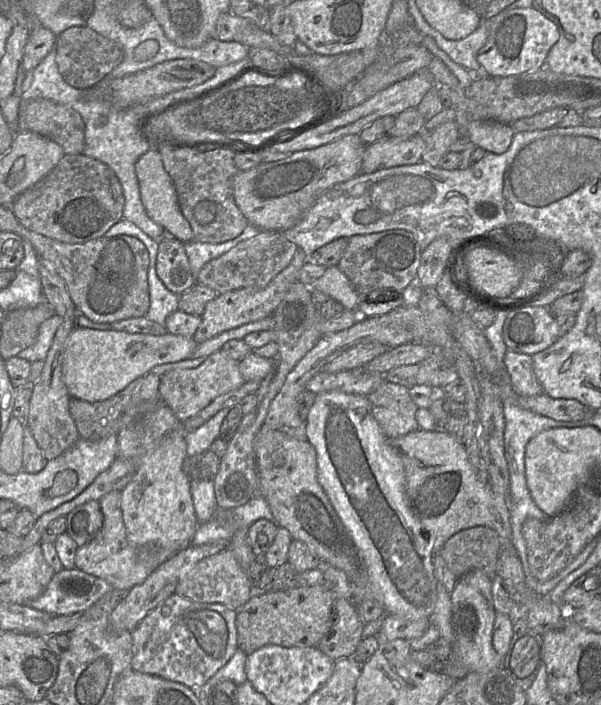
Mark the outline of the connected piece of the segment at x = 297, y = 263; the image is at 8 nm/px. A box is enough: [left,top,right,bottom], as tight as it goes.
[193,247,308,344]

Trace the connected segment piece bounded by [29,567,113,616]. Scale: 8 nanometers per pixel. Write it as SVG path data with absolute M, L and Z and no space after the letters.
M78 568L56 572L44 592L29 606L54 616L83 612L112 590L105 580Z

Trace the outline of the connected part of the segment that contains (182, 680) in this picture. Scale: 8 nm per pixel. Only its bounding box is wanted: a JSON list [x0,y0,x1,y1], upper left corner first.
[132,593,238,688]

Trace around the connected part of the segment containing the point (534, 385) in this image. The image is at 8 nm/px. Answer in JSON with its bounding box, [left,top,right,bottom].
[503,349,543,396]

